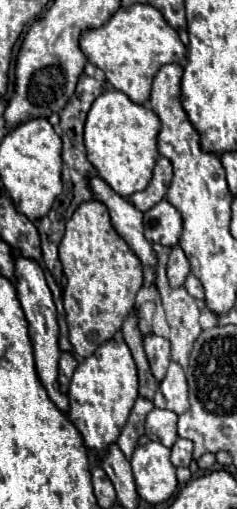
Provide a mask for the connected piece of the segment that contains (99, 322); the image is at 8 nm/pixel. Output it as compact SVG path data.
M95 199L81 203L67 221L67 231L59 243L59 259L67 277L63 307L67 313L69 341L75 355L85 359L99 345L113 339L133 311L135 295L143 287L141 261L111 227L107 207Z

